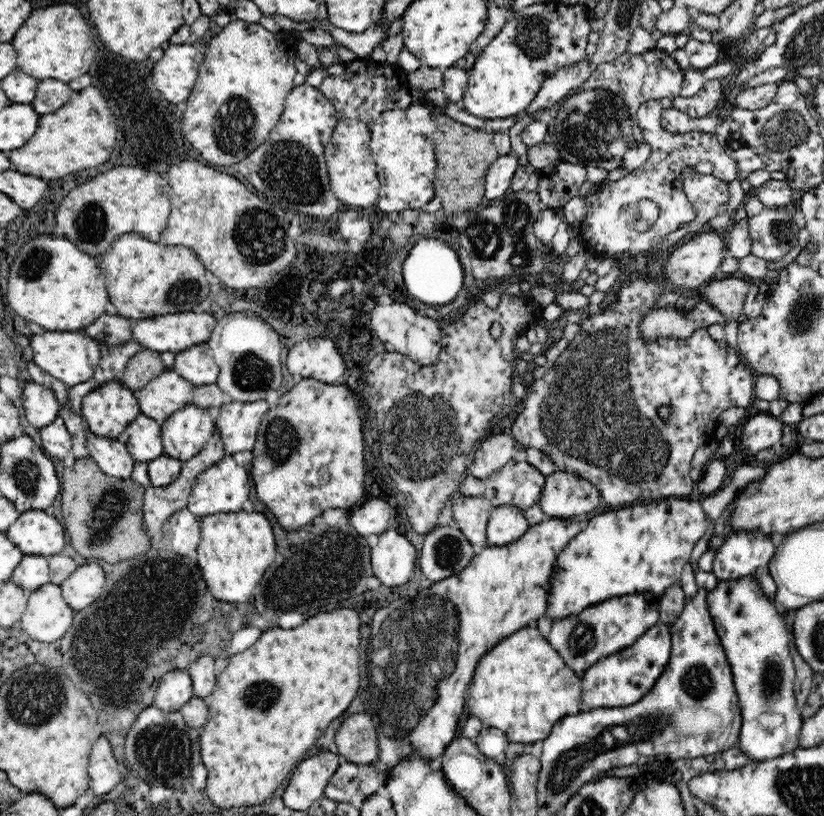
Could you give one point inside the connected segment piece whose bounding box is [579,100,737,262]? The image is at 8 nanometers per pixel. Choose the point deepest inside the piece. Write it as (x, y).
(606, 230)

